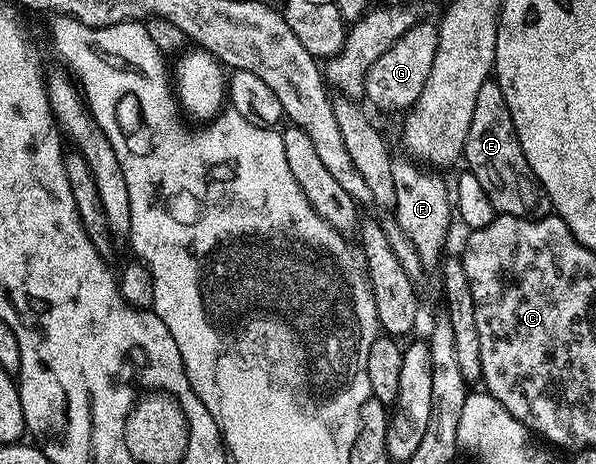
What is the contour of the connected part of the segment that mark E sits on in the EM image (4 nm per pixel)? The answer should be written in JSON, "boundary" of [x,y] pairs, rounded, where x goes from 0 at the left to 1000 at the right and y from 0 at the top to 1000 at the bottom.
{"boundary":[[[819,170],[799,205],[799,239],[792,248],[792,274],[785,274],[779,356],[789,362],[797,394],[809,405],[807,422],[826,438],[831,461],[886,470],[924,466],[919,420],[909,409],[893,360],[886,360],[886,343],[879,343],[846,196],[839,196],[827,170]]]}

